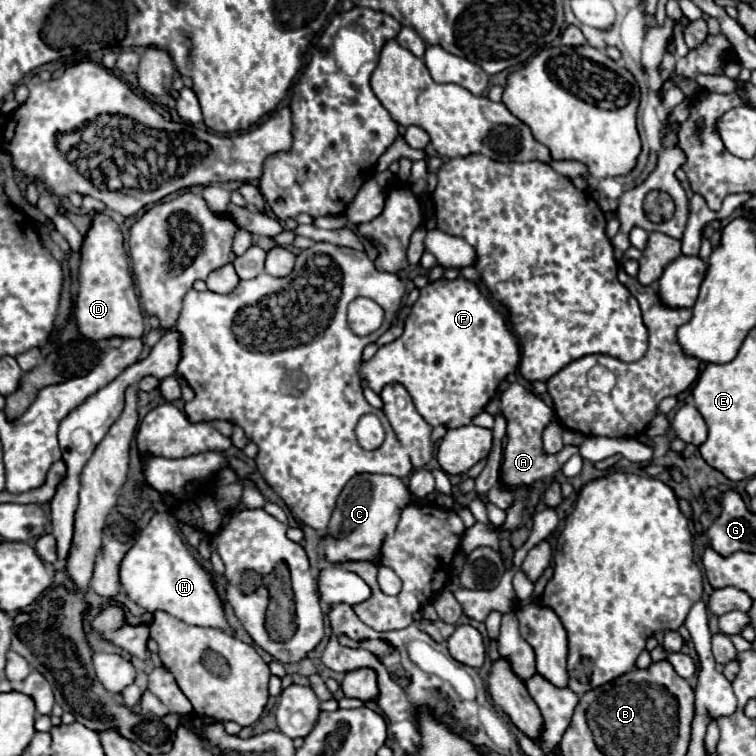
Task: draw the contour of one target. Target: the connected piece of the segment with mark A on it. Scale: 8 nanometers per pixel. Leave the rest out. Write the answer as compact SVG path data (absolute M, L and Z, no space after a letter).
M511 383L509 389L503 391L501 413L507 421L507 443L503 447L503 463L501 463L501 471L499 471L499 481L507 489L519 489L523 485L533 485L539 479L553 477L571 455L579 453L579 449L574 445L564 446L555 455L547 455L543 451L541 433L551 421L555 421L555 413L551 407L547 407L541 401L541 397L537 397L533 391L525 389L523 385Z

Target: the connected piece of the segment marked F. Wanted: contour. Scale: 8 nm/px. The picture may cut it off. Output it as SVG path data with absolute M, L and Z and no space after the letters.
M463 277L437 279L421 289L421 295L407 317L403 335L391 345L379 347L375 357L361 365L361 377L369 381L369 387L375 393L381 393L387 383L405 385L417 411L431 427L443 425L447 429L455 429L469 425L471 419L483 411L483 407L495 397L495 391L507 373L517 371L519 359L521 351L515 333L509 329L505 317L481 293L479 285Z

